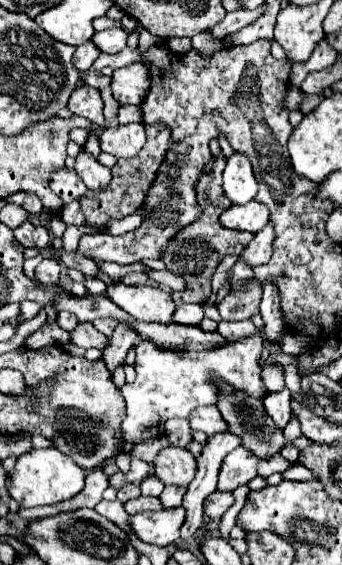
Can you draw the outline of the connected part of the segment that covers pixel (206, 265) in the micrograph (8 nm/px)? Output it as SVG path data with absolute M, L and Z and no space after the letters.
M214 158L212 162L208 162L204 166L204 172L198 180L198 200L202 202L202 218L198 218L198 222L194 226L186 226L186 230L182 230L182 234L178 234L178 238L174 238L174 242L170 242L170 250L166 250L164 254L164 262L166 268L174 274L182 274L188 282L188 288L184 292L174 292L172 298L178 302L204 302L206 294L210 294L210 278L216 270L216 266L222 262L224 256L228 254L240 254L242 246L242 232L236 230L228 230L220 226L220 214L226 210L224 206L224 190L222 190L222 172L226 166L226 158Z

